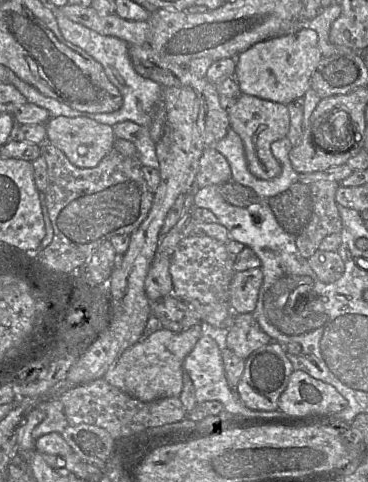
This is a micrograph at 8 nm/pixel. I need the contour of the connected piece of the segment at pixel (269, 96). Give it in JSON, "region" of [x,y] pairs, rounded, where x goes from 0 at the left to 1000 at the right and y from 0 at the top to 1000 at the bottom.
{"region":[[[823,56],[799,68],[707,85],[652,110],[639,122],[639,164],[658,195],[780,218],[826,201],[845,183],[848,154],[875,120],[864,71],[851,60]]]}

